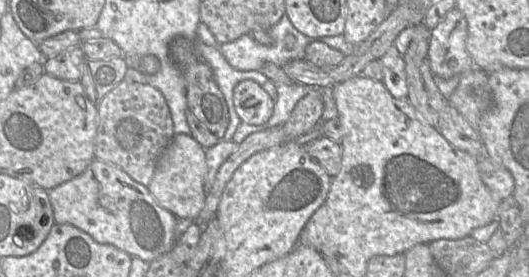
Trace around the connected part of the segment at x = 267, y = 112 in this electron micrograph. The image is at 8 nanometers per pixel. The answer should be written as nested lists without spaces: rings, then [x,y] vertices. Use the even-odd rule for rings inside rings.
[[[242,80],[233,90],[233,103],[241,122],[261,125],[269,120],[274,110],[270,95],[254,80]]]

